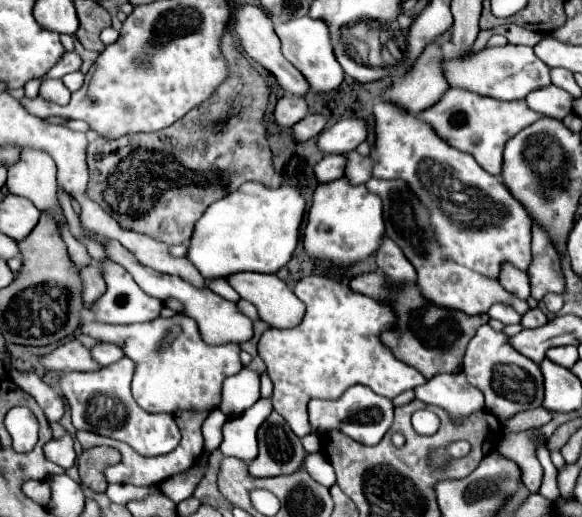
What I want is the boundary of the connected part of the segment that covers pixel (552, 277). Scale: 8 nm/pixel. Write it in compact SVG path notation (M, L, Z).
M533 224L531 252L533 252L533 260L527 268L527 276L529 276L529 284L531 284L531 296L535 300L541 300L547 292L563 294L565 280L563 280L557 250L553 248L547 234L537 224Z

